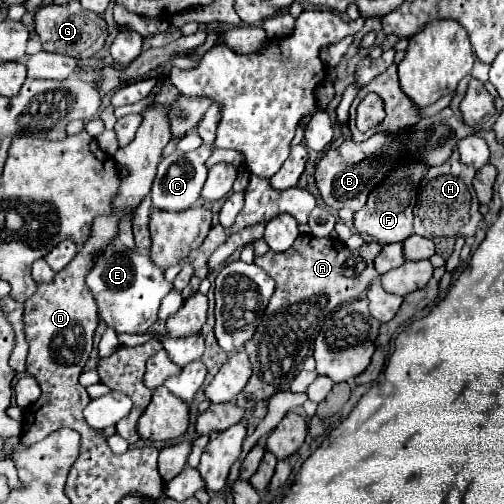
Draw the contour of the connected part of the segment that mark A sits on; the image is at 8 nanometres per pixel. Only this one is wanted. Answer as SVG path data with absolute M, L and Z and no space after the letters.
M299 235L287 251L267 251L265 255L255 257L255 265L275 279L277 289L265 309L255 337L245 343L245 351L253 363L253 375L237 395L239 407L253 409L259 401L269 399L277 391L289 389L291 381L303 369L309 347L319 335L327 315L331 315L339 305L359 299L359 295L381 277L373 265L379 251L381 245L377 241L369 241L359 249L347 249L331 237L317 239L313 235Z

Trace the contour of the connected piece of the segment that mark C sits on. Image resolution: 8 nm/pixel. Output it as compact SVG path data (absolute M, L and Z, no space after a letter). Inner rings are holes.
M211 105L209 111L205 113L203 121L197 127L199 135L205 141L203 147L199 147L195 151L189 151L189 153L173 151L171 155L163 157L163 161L159 163L157 177L155 177L153 189L151 189L151 199L153 199L153 207L155 209L163 209L163 211L183 211L183 209L189 209L191 205L195 205L201 199L201 189L203 189L203 183L207 179L205 161L211 155L211 145L213 145L213 139L215 139L215 129L217 129L217 123L219 123L219 117L221 117L219 109L221 107Z

